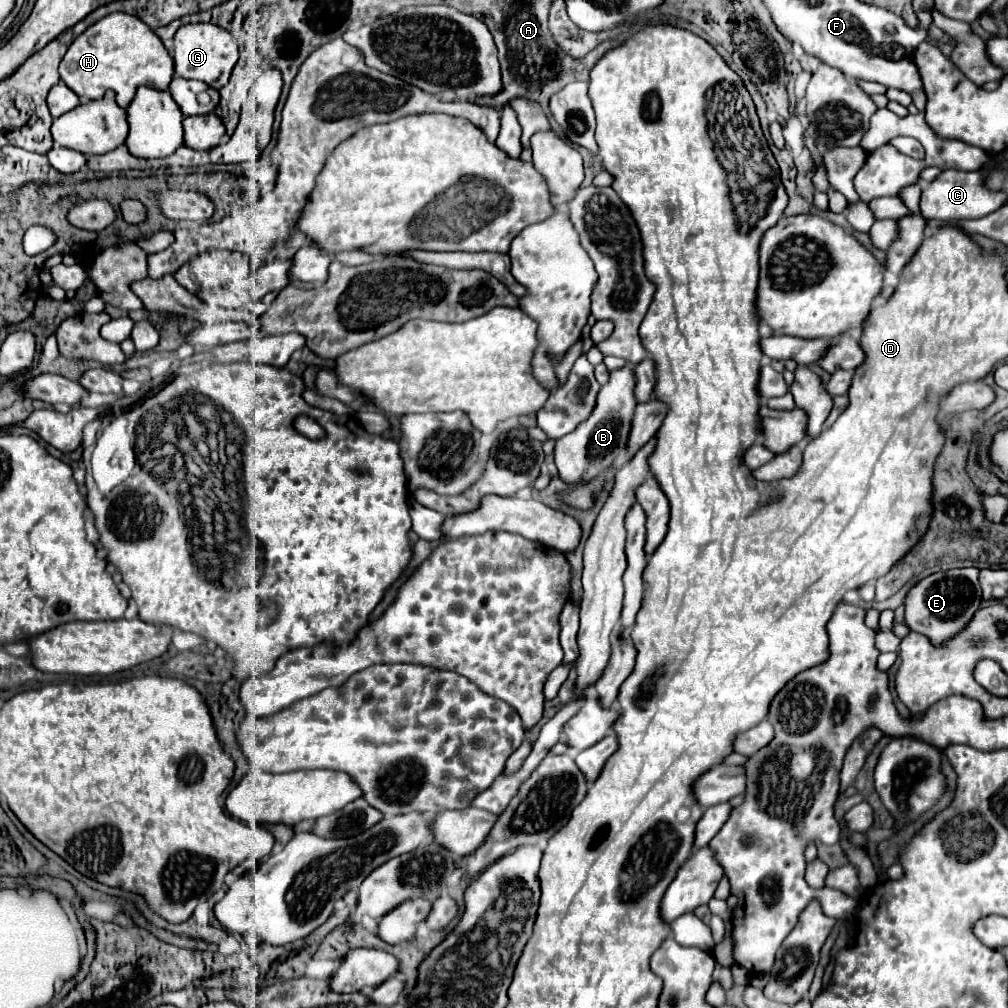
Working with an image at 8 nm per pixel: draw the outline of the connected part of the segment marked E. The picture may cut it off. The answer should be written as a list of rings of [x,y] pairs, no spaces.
[[[957,568],[957,570],[947,570],[947,572],[935,572],[923,580],[919,580],[905,598],[905,622],[929,640],[933,644],[941,644],[955,632],[963,630],[967,626],[967,620],[977,612],[981,606],[981,596],[979,596],[979,582],[977,582],[977,568]]]

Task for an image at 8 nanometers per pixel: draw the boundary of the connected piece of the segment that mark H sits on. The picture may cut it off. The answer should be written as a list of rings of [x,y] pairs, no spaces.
[[[113,12],[75,38],[59,64],[59,74],[81,100],[101,100],[107,90],[113,90],[117,104],[127,108],[139,86],[169,88],[173,80],[173,58],[147,24],[131,14]]]

